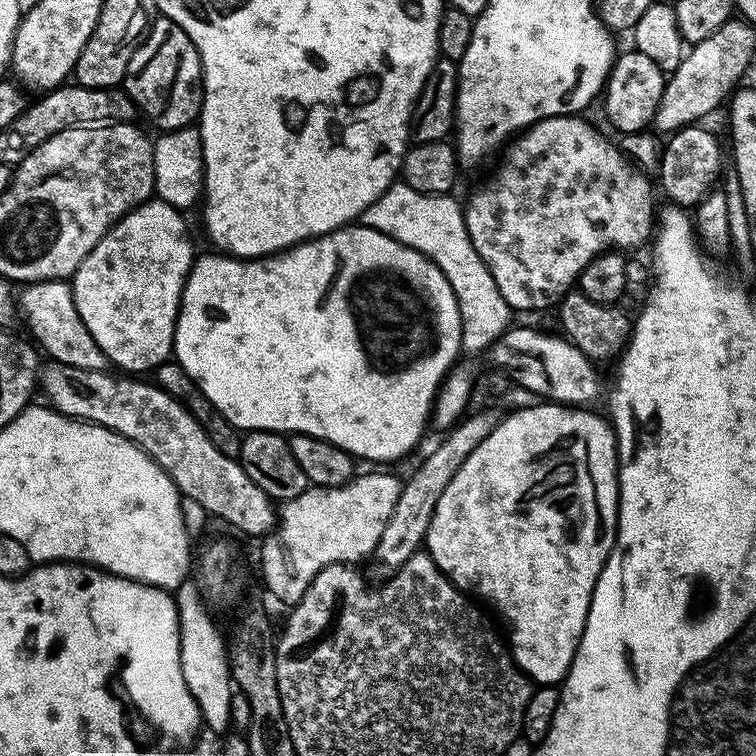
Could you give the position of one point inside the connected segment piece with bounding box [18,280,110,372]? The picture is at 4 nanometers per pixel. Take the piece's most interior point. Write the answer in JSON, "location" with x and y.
{"location":[48,307]}

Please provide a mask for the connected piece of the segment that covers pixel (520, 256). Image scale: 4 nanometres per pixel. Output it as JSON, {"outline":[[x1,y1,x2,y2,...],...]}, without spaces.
{"outline":[[579,115,551,116,545,120,540,120,531,128,524,129,503,149,499,157,500,165,496,168,496,177,492,184,484,184,472,197,464,208,464,221,466,230,470,234,470,242,482,258,482,262,490,270,490,278,494,278,494,286,498,286,498,294,506,298,508,307,520,312,536,312,539,308,548,308,559,305,560,299,566,293,573,291,574,285,579,281,583,270,596,256,604,252,616,250,627,250,626,248,636,248,639,244,647,245,654,232,654,208,652,212,652,188,648,185,649,177,641,172,639,168,633,166,628,157,615,143,612,144,596,128,591,128,586,121,580,120]]}

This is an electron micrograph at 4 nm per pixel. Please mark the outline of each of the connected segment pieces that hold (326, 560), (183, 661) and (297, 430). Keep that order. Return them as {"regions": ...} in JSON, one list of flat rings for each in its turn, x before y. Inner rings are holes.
{"regions":[[[386,472,359,473,340,487,310,486,298,498,285,501,279,509,276,527,263,539,260,550,267,590,278,601,295,606,326,566,352,566,369,557,394,512,402,484,401,477]],[[195,579,184,580,182,586,175,589,174,599,179,616,179,669,182,670,183,681,195,698,205,729,225,735,231,725,229,710,234,693,225,637,221,636,212,620,211,611,204,603]],[[363,222,338,228,315,240,306,240,286,252,277,252,275,256,241,260,227,254,212,255,216,256,204,256,201,260,199,257,188,271,180,312,176,315,174,360,180,363,181,370,190,378,188,380,200,389,233,429,313,436,364,460,400,460,419,442,424,427,429,427,436,392,459,361,456,359,462,356,462,318,456,295,440,267,429,256]]]}

